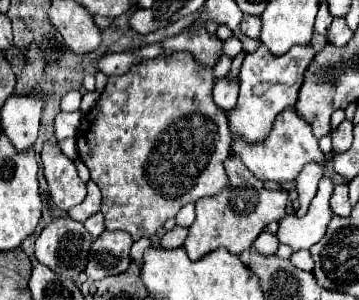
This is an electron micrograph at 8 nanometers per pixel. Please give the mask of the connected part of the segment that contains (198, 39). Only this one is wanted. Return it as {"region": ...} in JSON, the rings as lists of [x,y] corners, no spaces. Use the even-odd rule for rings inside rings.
{"region":[[[204,28],[198,32],[182,32],[178,36],[162,40],[164,44],[164,54],[172,54],[176,50],[186,50],[194,54],[194,58],[200,64],[214,66],[222,54],[222,42],[218,38],[210,38]]]}

